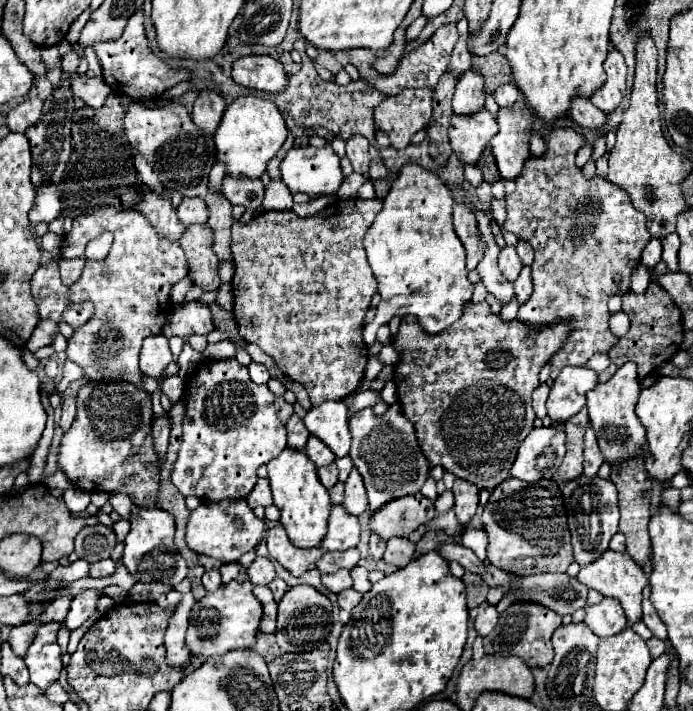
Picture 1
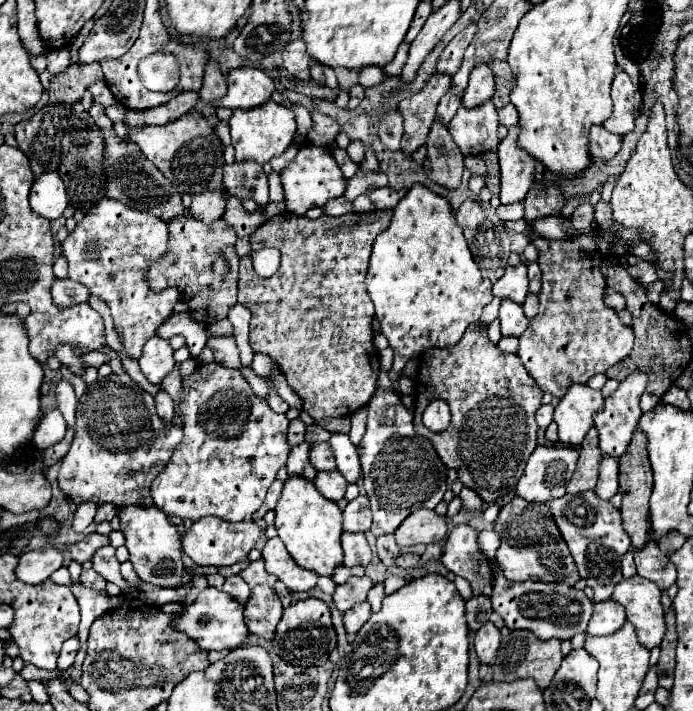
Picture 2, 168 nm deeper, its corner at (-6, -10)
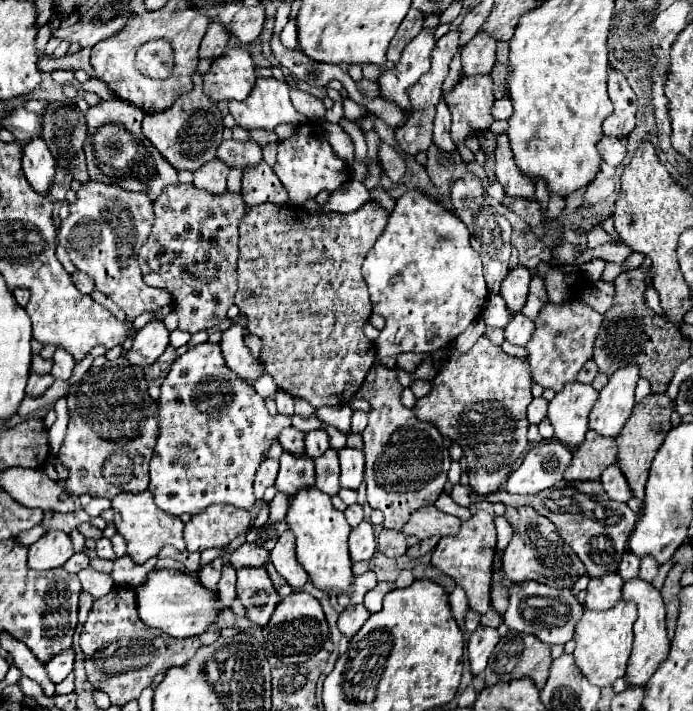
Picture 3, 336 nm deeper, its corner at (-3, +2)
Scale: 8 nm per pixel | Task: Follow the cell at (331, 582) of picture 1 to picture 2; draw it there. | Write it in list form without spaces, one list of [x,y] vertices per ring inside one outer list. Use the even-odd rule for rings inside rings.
[[[368,576],[348,578],[344,584],[338,584],[336,592],[334,592],[334,604],[336,604],[336,608],[344,614],[346,610],[356,606],[358,602],[364,602],[366,594],[368,594],[368,590],[372,586],[374,586],[374,582]]]

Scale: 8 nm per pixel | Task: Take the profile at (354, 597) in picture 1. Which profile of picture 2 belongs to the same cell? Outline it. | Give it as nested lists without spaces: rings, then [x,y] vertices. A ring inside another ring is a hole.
[[[362,602],[362,604],[356,604],[350,612],[344,614],[344,628],[348,634],[356,634],[370,618],[370,604],[368,602]]]

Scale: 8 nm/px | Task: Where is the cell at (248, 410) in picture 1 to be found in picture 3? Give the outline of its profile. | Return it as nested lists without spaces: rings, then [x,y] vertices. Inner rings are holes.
[[[209,342],[187,350],[173,362],[171,372],[161,384],[159,416],[161,434],[157,438],[157,446],[149,464],[149,492],[153,494],[155,504],[173,516],[181,516],[183,512],[199,514],[217,502],[249,510],[255,504],[255,472],[259,464],[267,460],[267,452],[273,442],[277,442],[279,432],[291,424],[291,418],[285,414],[271,416],[255,388],[245,380],[239,380],[239,376],[227,368],[219,344]]]

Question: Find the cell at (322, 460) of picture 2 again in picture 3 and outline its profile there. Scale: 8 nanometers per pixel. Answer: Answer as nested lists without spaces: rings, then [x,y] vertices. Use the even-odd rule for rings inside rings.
[[[311,430],[305,434],[305,454],[319,458],[329,448],[329,436],[325,430]]]

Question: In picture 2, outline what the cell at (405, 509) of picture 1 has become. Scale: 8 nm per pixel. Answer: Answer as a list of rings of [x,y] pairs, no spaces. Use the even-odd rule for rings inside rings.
[[[420,508],[412,512],[396,532],[398,546],[414,546],[414,544],[432,544],[442,542],[448,534],[446,518],[436,514],[434,510]]]

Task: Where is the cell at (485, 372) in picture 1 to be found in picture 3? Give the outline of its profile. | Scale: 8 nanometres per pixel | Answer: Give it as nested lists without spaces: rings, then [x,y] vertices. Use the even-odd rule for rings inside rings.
[[[481,336],[475,346],[469,352],[459,352],[455,348],[455,342],[447,346],[447,360],[439,368],[437,376],[431,382],[431,392],[425,398],[419,398],[413,412],[419,416],[419,420],[427,420],[443,432],[443,436],[463,448],[465,464],[469,468],[469,484],[473,492],[479,496],[487,496],[507,480],[507,476],[517,468],[519,458],[527,450],[527,406],[531,404],[531,386],[533,376],[529,370],[529,364],[525,358],[509,356],[501,350],[501,346],[495,346],[489,342],[487,336]]]

